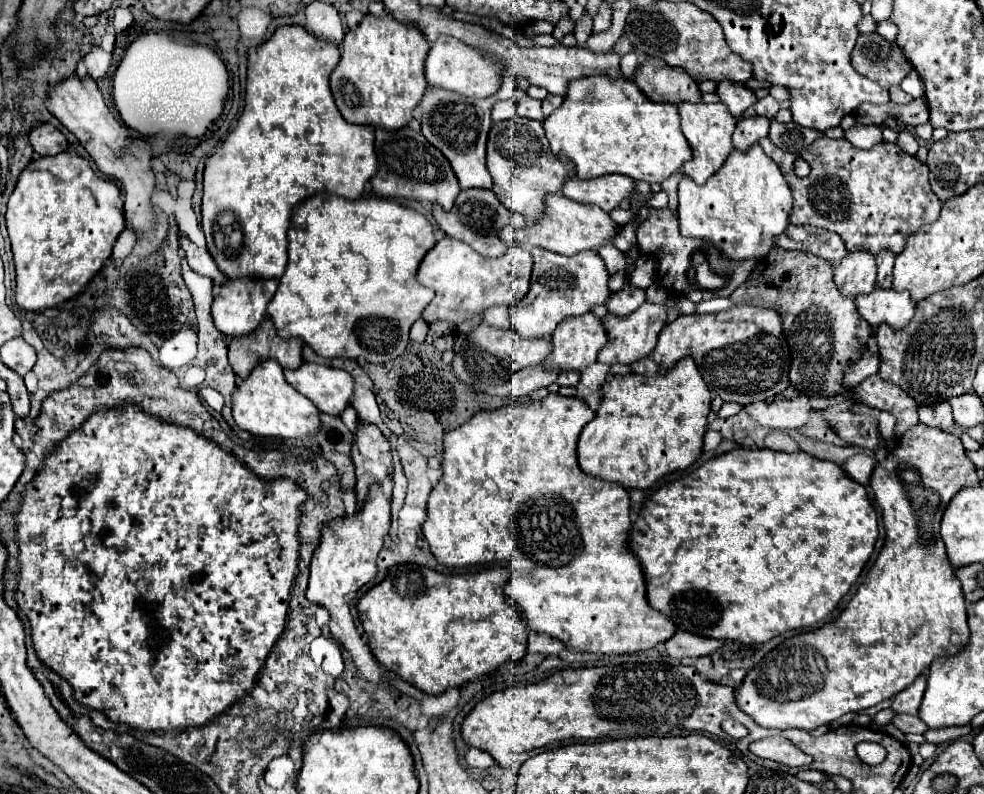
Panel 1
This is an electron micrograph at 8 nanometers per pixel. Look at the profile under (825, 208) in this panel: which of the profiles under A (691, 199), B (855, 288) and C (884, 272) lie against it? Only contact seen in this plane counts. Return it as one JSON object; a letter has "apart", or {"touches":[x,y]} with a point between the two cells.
{"A":{"touches":[782,175]},"B":{"touches":[863,250]},"C":{"touches":[887,249]}}

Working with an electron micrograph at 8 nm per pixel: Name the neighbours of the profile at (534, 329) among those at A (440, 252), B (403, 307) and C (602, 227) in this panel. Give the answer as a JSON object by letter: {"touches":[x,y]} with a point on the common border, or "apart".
{"A":{"touches":[529,281]},"B":"apart","C":{"touches":[562,253]}}

